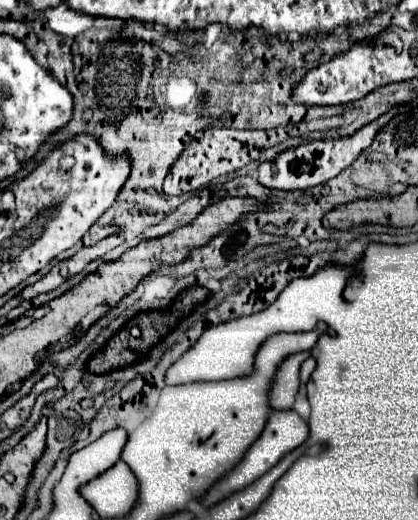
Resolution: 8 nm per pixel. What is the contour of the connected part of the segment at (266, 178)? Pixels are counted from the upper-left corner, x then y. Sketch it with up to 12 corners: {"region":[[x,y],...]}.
{"region":[[398,112],[350,138],[314,140],[258,168],[258,182],[306,190],[346,170]]}

